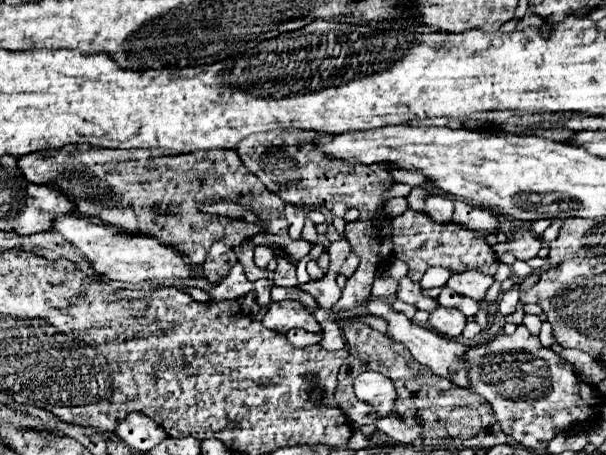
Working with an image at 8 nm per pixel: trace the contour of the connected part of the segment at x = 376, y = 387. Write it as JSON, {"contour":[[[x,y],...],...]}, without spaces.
{"contour":[[[365,371],[355,379],[355,395],[371,405],[377,413],[377,417],[387,417],[397,401],[397,393],[393,387],[393,381],[377,371]]]}

